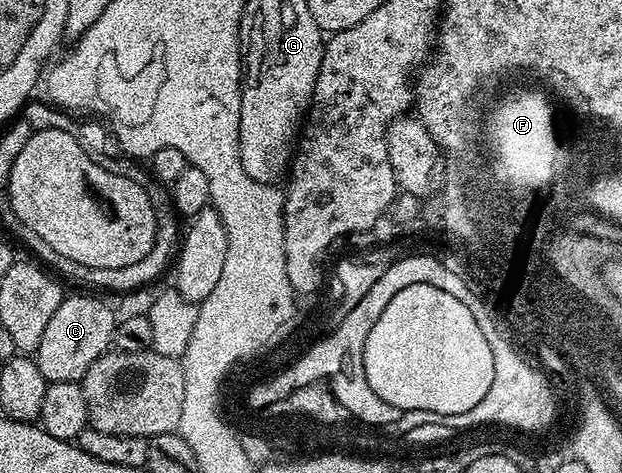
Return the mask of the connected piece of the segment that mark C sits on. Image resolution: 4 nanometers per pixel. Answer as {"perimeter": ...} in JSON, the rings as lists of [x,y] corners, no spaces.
{"perimeter":[[[82,292],[86,294],[74,294],[71,296],[63,297],[62,303],[60,304],[60,308],[56,308],[56,313],[52,315],[52,321],[48,324],[48,329],[44,331],[44,337],[40,339],[40,344],[38,345],[36,351],[36,361],[38,367],[40,368],[40,372],[46,378],[47,383],[52,382],[81,382],[84,375],[88,372],[88,368],[92,368],[92,364],[96,364],[96,360],[101,354],[106,353],[107,350],[111,349],[113,340],[114,340],[114,328],[116,325],[116,317],[114,318],[114,314],[109,310],[108,307],[105,306],[104,303],[101,302],[98,298],[93,298],[90,295],[90,292]]]}

